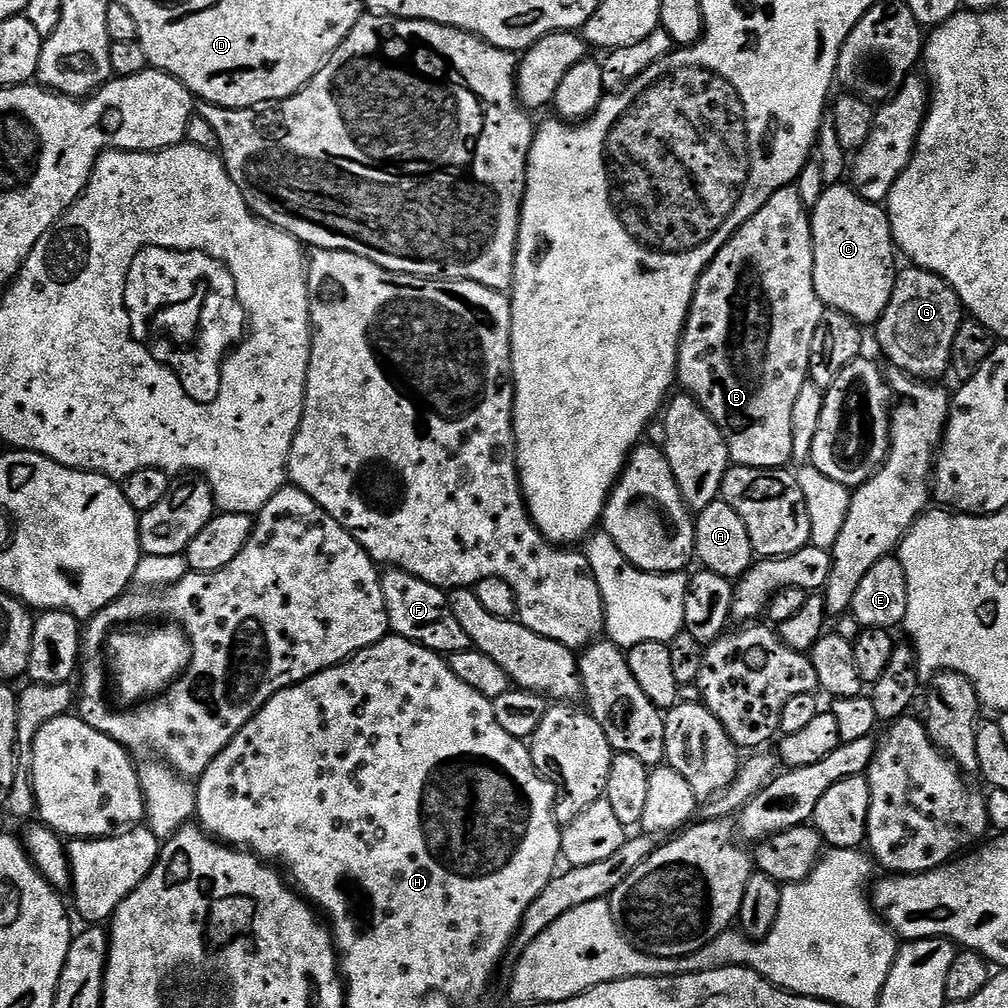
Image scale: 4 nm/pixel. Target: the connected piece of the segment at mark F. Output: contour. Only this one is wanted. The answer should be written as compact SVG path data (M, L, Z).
M389 567L380 577L384 613L388 616L388 627L393 633L415 644L426 646L432 652L451 654L470 647L466 630L448 608L445 589L436 588L430 582L411 576L401 568Z

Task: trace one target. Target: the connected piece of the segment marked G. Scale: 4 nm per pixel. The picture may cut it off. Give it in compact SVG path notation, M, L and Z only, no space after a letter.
M907 267L897 271L890 302L874 325L876 340L895 371L921 382L936 382L952 363L954 334L958 334L962 305L958 294L938 274Z

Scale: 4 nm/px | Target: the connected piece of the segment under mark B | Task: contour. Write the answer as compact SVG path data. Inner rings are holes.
M789 186L778 190L734 233L718 250L718 254L709 262L708 269L700 276L692 295L692 305L688 311L688 320L684 323L684 332L680 336L680 349L676 363L676 378L687 395L696 399L702 410L706 412L718 426L728 447L728 458L733 465L741 464L751 468L782 468L787 469L793 463L792 459L792 427L790 418L794 418L794 401L798 399L798 390L809 383L808 367L810 366L810 346L814 346L814 330L818 330L818 322L825 314L823 302L814 290L814 250L812 249L812 222L809 209L802 206L802 198L798 198L798 190Z

